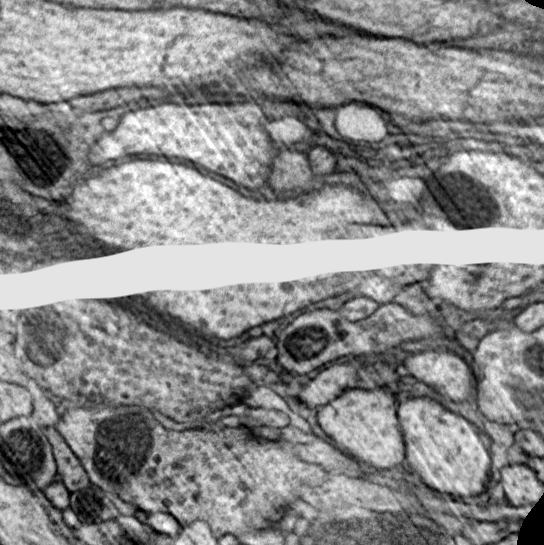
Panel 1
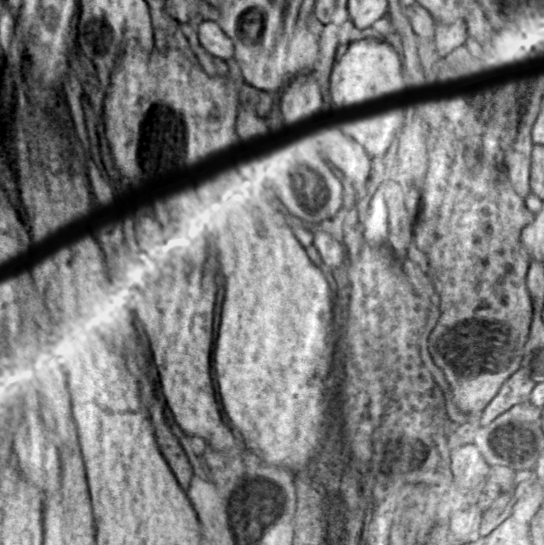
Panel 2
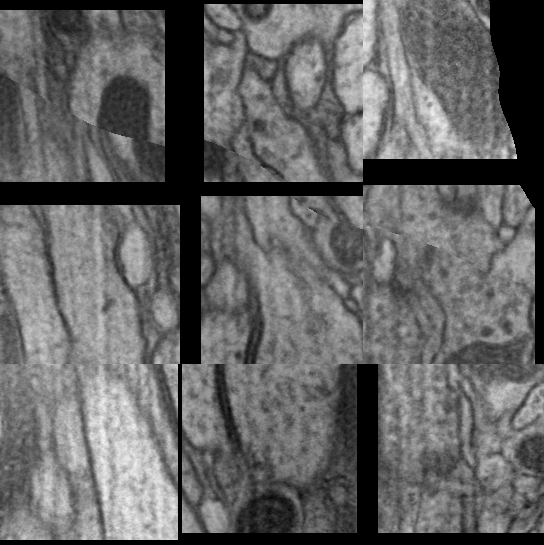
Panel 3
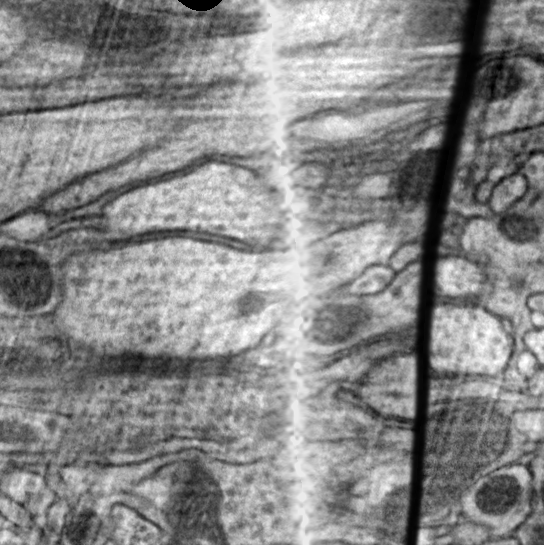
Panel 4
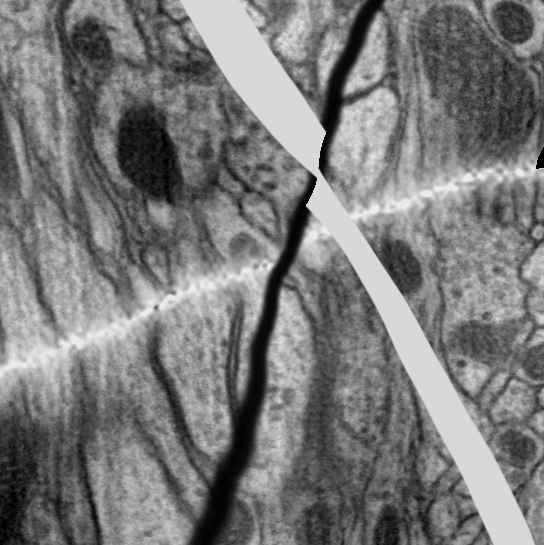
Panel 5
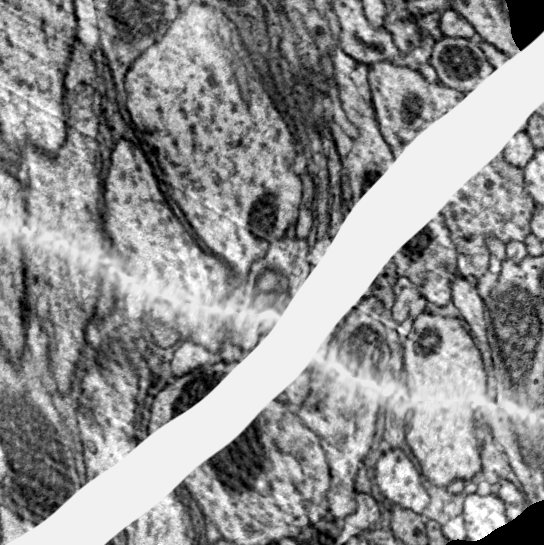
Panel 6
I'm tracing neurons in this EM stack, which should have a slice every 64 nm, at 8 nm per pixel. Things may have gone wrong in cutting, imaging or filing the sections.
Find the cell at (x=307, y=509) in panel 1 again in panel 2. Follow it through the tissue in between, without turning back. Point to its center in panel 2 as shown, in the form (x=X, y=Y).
(x=474, y=147)

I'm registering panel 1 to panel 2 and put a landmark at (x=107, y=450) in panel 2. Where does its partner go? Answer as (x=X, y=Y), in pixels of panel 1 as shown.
(x=134, y=35)

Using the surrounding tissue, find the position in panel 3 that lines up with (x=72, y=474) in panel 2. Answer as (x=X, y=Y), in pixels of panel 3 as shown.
(x=84, y=499)

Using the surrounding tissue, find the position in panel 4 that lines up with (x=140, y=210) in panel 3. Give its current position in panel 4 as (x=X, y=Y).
(x=381, y=137)

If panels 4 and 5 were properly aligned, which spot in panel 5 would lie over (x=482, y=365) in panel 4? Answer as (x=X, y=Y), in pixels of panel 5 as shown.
(x=379, y=28)

